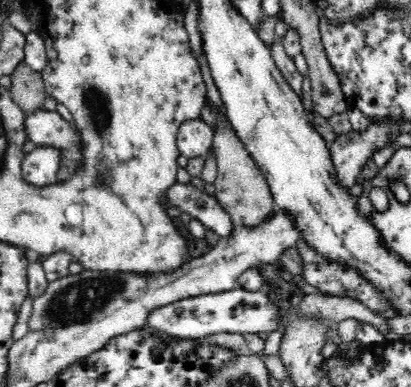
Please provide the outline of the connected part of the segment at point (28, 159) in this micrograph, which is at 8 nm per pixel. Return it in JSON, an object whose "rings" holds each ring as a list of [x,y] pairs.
{"rings":[[[38,146],[20,160],[19,171],[26,184],[42,188],[57,181],[59,150],[53,146]]]}

